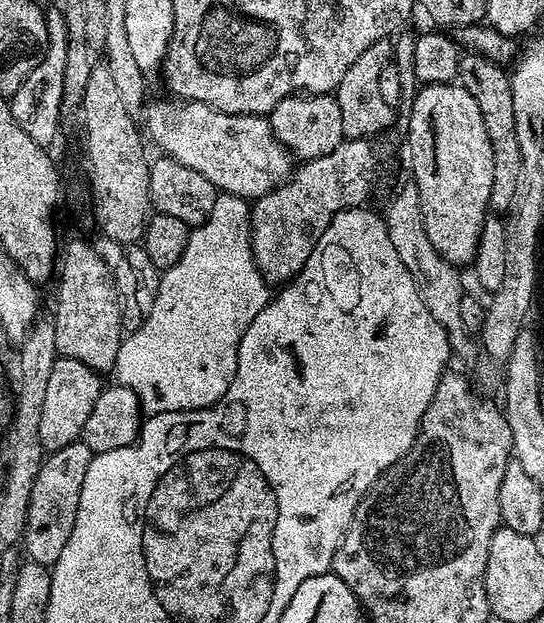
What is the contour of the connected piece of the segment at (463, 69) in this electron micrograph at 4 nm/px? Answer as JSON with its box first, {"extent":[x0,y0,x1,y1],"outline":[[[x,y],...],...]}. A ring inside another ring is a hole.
{"extent":[457,53,522,211],"outline":[[[462,53],[457,69],[459,84],[471,92],[479,112],[483,116],[483,125],[487,127],[487,140],[491,140],[491,196],[489,205],[494,211],[508,211],[511,196],[515,196],[515,187],[519,181],[519,164],[522,156],[519,152],[519,136],[515,136],[515,104],[511,104],[511,84],[506,67],[492,62],[481,54]]]}

